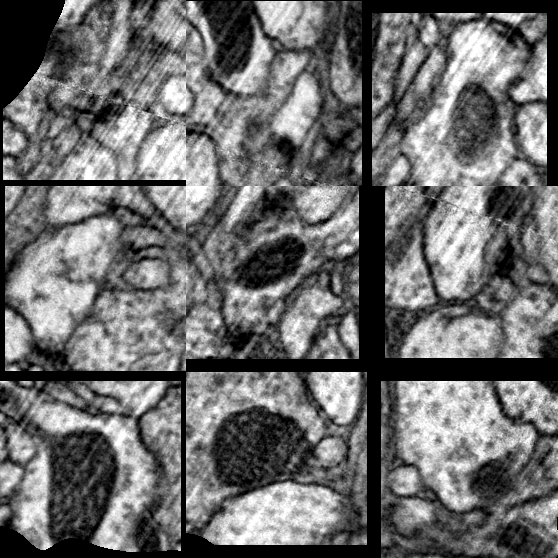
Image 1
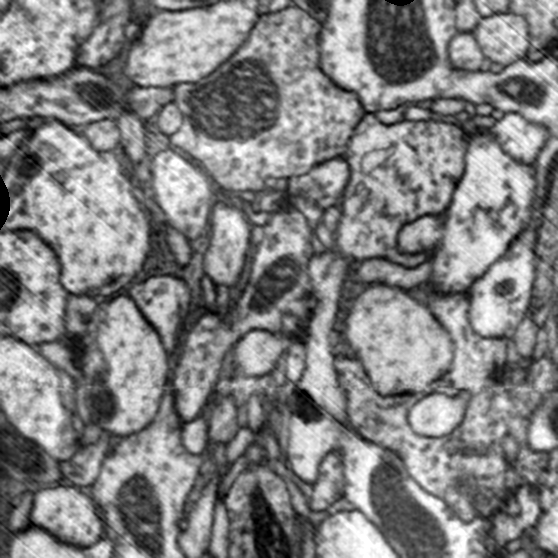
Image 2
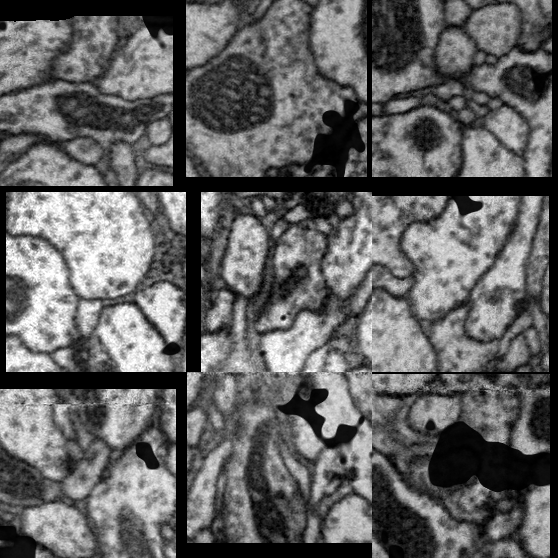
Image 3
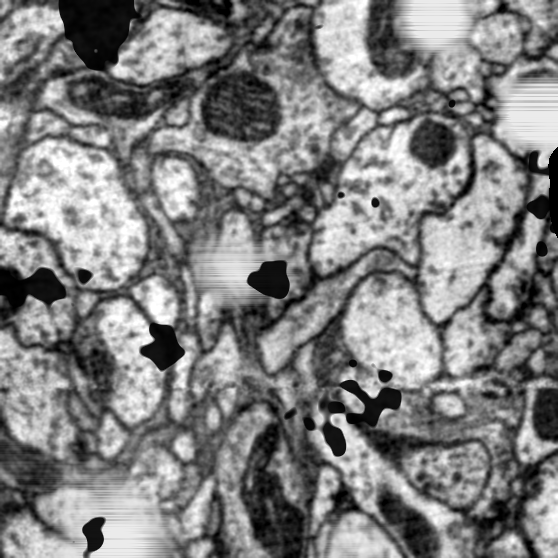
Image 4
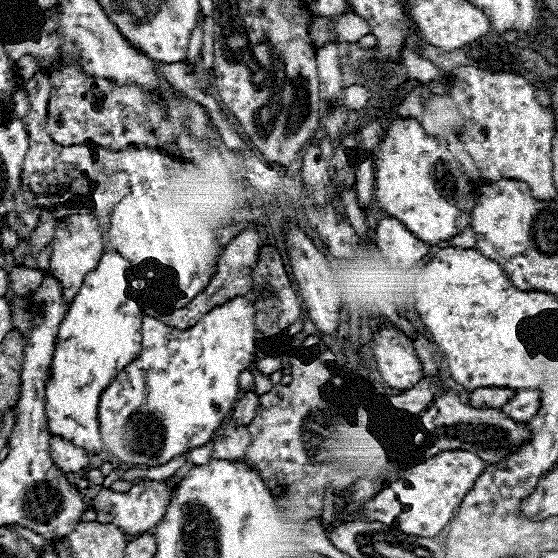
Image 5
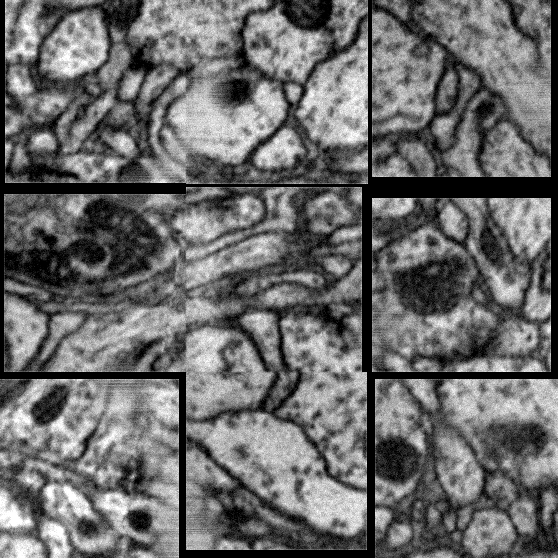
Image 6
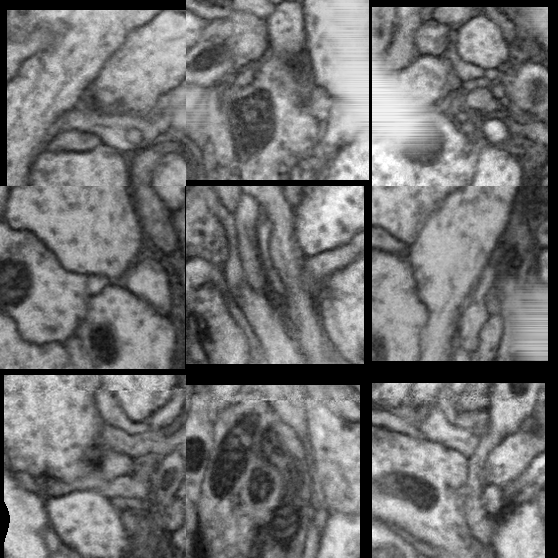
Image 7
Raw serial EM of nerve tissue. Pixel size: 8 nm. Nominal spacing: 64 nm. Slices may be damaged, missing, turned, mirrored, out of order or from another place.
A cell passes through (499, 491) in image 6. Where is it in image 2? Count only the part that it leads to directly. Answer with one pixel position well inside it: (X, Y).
(467, 18)

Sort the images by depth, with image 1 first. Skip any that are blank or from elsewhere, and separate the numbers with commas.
1, 2, 3, 4, 5, 6, 7

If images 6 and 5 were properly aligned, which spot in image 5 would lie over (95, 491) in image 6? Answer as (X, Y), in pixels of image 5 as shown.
(32, 167)

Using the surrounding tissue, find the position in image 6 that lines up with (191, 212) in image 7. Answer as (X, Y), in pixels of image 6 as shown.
(339, 209)

